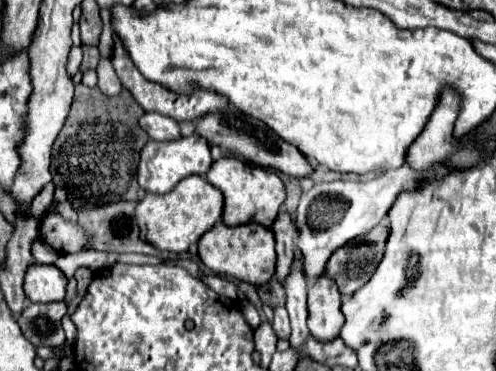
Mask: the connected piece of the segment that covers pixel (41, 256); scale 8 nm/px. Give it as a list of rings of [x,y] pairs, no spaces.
[[[37,238],[37,240],[33,242],[31,252],[33,252],[33,260],[35,260],[37,264],[53,264],[53,262],[57,260],[57,256],[59,256],[53,248],[49,248],[47,244],[41,244],[41,238]]]

